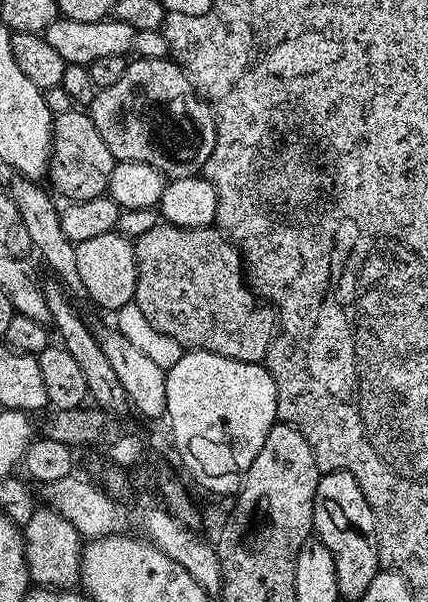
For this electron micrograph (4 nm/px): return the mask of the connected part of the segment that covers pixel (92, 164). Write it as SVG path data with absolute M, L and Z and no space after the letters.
M74 110L54 116L53 150L49 154L47 180L53 183L52 191L58 197L66 196L64 199L72 202L106 195L114 163L111 150L107 150L107 142L103 142L88 111Z

